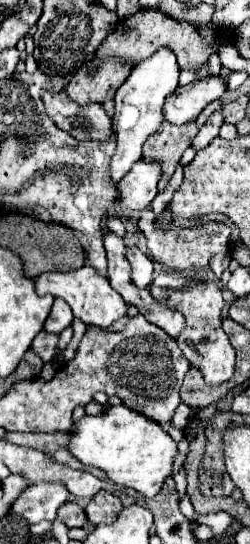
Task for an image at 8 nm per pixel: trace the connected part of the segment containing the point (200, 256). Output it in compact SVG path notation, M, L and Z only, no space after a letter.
M146 208L140 212L140 222L138 222L140 232L146 236L148 250L154 260L170 266L172 270L200 270L206 268L210 258L218 252L224 252L224 246L230 242L230 228L222 222L208 222L204 226L194 226L194 228L170 228L162 230L156 226L154 210Z

